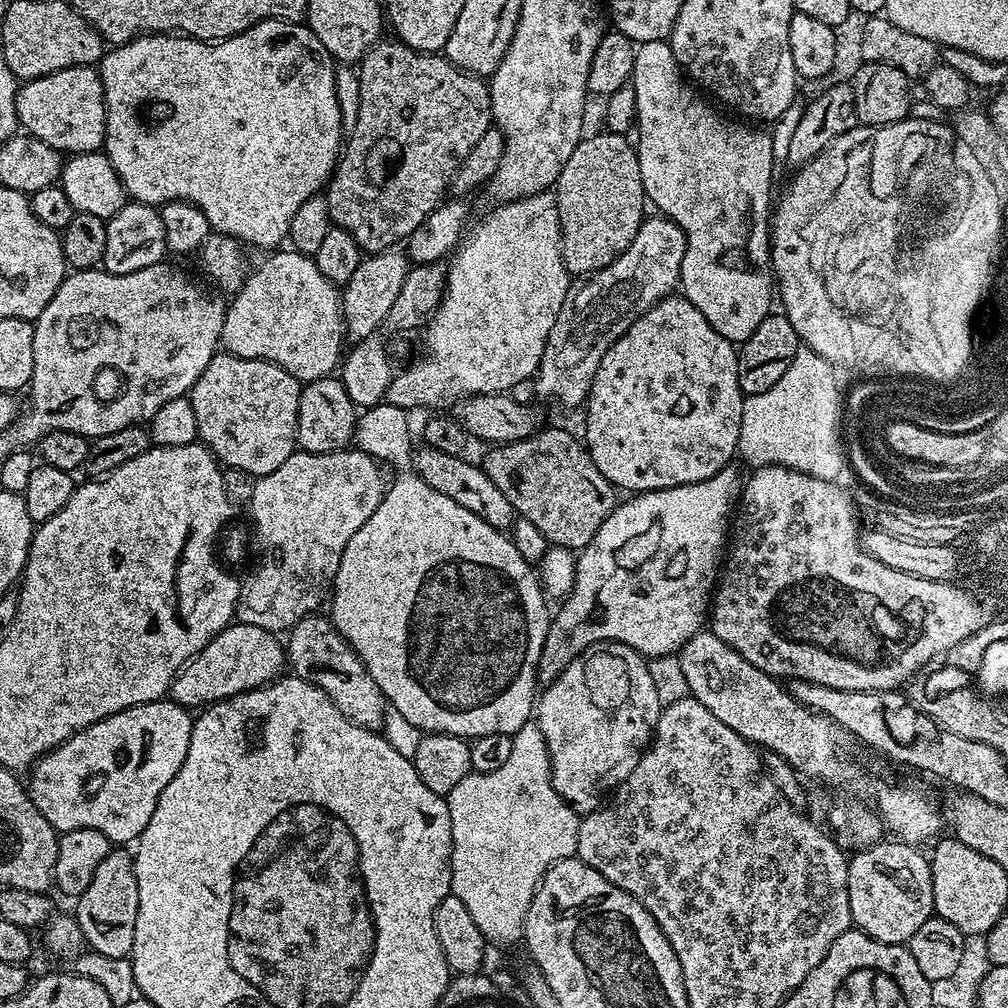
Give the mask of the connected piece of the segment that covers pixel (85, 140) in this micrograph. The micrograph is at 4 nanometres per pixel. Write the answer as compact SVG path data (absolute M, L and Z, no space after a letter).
M74 66L46 74L42 78L25 80L19 85L16 94L17 118L19 127L27 135L46 142L46 146L57 148L62 154L77 152L98 152L103 149L106 134L106 106L104 105L104 87L100 73L92 66Z

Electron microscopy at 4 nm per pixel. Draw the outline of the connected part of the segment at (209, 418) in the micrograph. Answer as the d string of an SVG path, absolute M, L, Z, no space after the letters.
M223 350L217 351L216 356L210 358L210 366L206 366L198 382L194 382L190 393L194 416L198 418L199 443L212 451L225 469L237 468L251 478L274 474L274 470L278 470L278 466L282 466L282 462L286 462L286 458L290 458L298 448L296 427L301 387L301 381L269 360L238 358Z

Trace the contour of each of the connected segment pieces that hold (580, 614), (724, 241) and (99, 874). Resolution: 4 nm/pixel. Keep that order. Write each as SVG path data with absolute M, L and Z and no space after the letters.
M729 466L718 470L718 474L706 478L702 482L679 484L673 488L663 488L657 492L632 494L627 497L628 501L625 504L624 501L617 503L606 518L606 522L602 522L602 526L598 526L598 534L594 534L594 538L590 538L588 545L579 549L578 555L575 557L576 574L570 580L572 593L569 594L568 601L557 612L555 609L554 615L549 619L546 642L542 646L540 660L536 663L537 681L544 686L551 684L553 680L559 678L562 670L566 670L566 666L570 666L570 662L574 662L574 658L581 656L587 648L592 647L597 642L625 644L645 658L677 655L684 644L690 642L690 638L694 638L696 633L705 627L706 617L710 612L710 601L714 595L714 589L717 587L718 577L722 572L726 545L730 540L730 521L733 519L734 509L737 507L741 491L742 475L740 476L736 466Z
M668 40L646 42L637 47L630 87L636 95L634 128L637 133L640 131L640 141L637 139L634 147L644 195L647 203L656 204L655 211L673 220L686 237L679 287L683 296L702 310L702 318L706 318L722 338L739 346L758 330L762 318L773 311L770 209L774 204L772 167L776 164L776 156L772 153L772 140L760 129L763 127L719 116L711 108L713 105L686 79Z
M113 847L102 858L90 886L75 901L74 915L84 935L84 943L98 954L111 958L131 957L134 946L134 926L138 922L138 878L136 862L131 851Z

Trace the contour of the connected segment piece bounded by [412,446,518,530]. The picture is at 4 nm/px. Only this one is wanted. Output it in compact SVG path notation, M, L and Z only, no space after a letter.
M420 446L415 449L412 466L430 490L438 494L446 494L446 498L454 498L458 506L470 510L470 514L478 514L478 518L482 518L490 526L508 530L518 519L514 506L510 506L509 500L506 499L506 494L502 494L502 490L498 490L498 486L490 482L490 478L479 463L471 464L464 456L442 454L442 450Z

